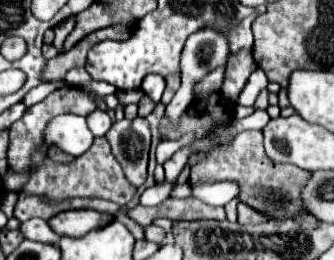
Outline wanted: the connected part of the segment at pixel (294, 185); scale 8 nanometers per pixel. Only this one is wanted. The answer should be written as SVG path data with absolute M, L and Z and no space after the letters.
M259 130L241 132L229 146L223 146L219 150L211 150L211 154L191 168L189 184L197 186L199 182L219 182L219 180L235 180L241 186L239 202L245 202L247 206L263 212L269 218L295 218L305 214L303 202L301 202L301 188L307 182L311 174L307 170L301 170L293 164L277 164L271 162L263 150L263 134Z

